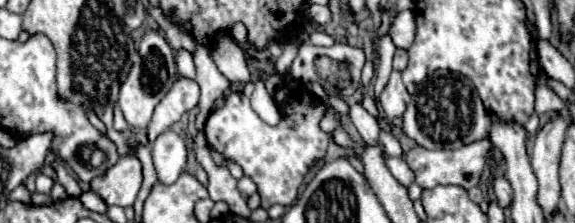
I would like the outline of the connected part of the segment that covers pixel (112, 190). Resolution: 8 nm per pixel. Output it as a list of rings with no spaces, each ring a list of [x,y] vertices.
[[[122,155],[112,169],[90,181],[92,191],[108,205],[130,207],[142,185],[142,163],[136,155]]]

